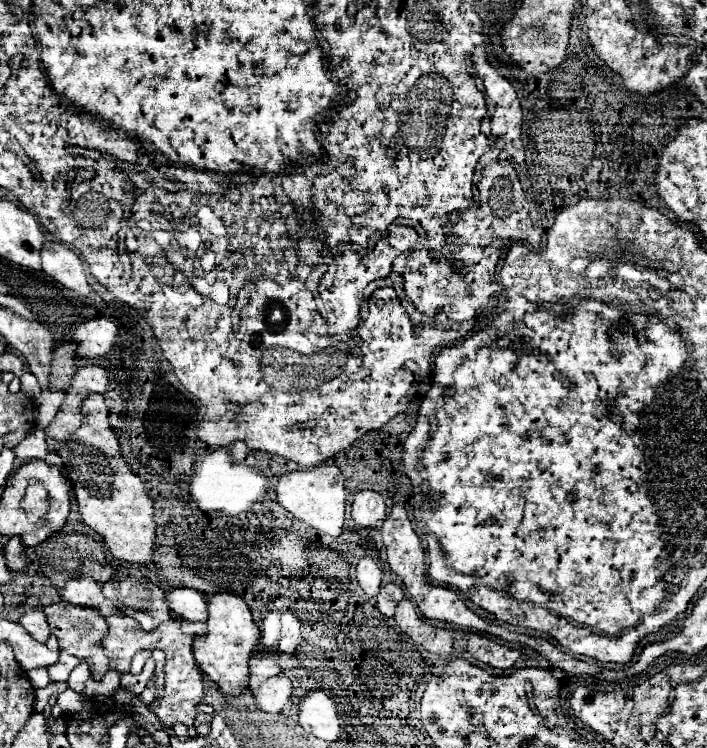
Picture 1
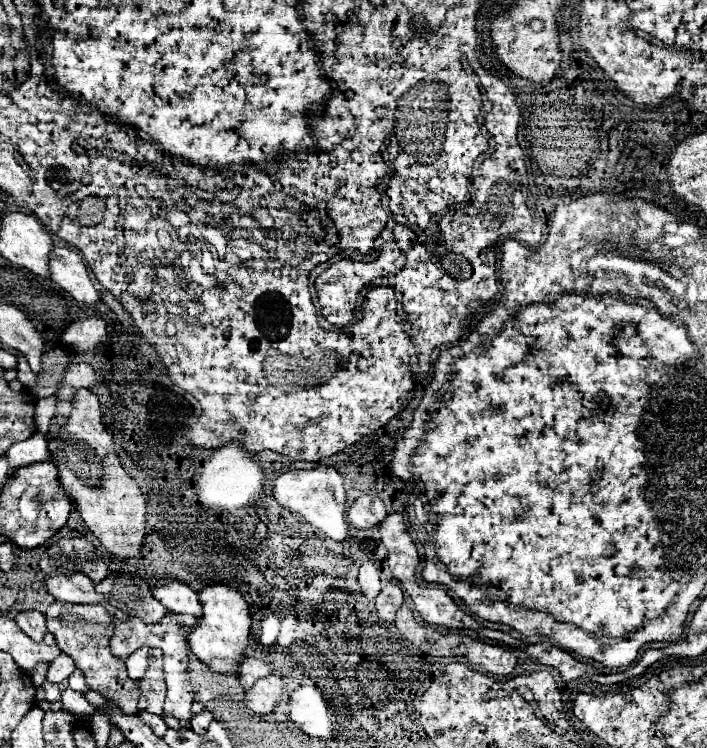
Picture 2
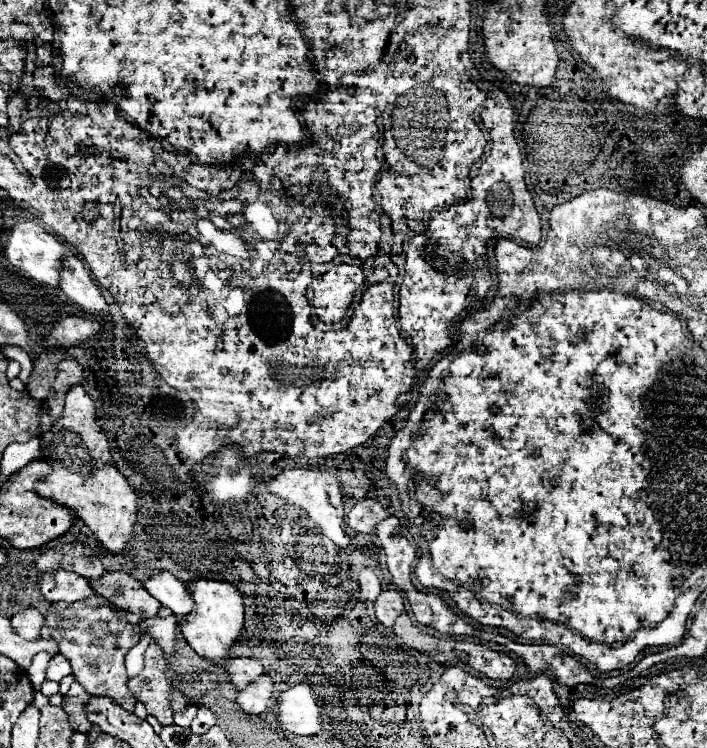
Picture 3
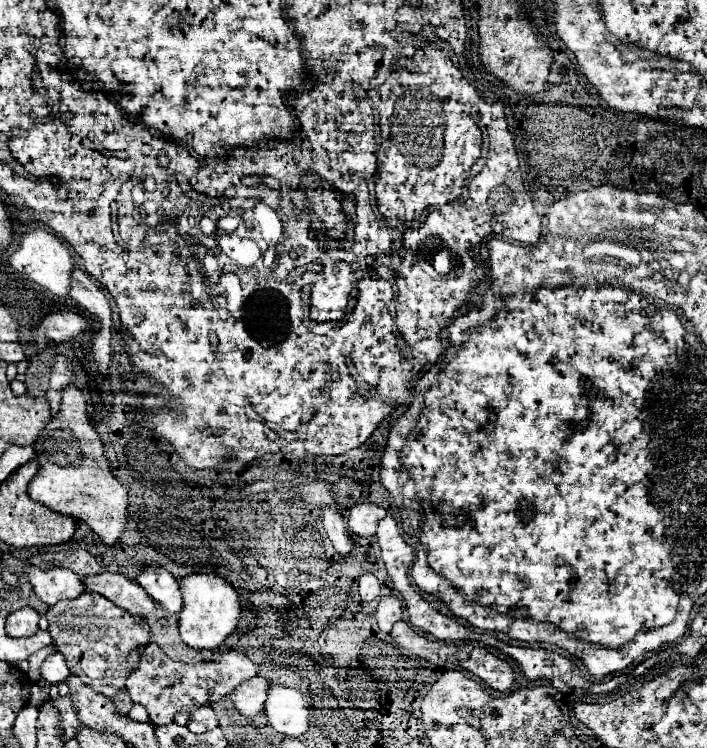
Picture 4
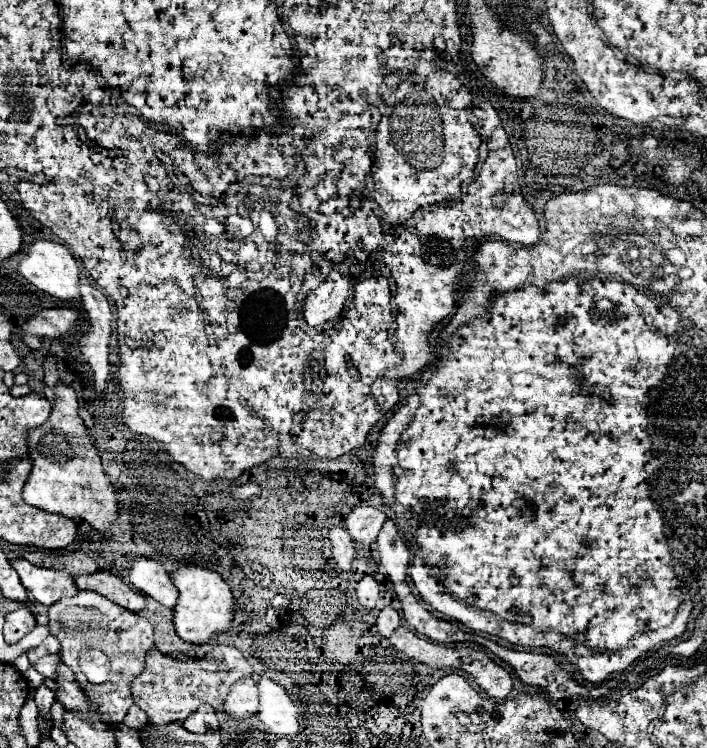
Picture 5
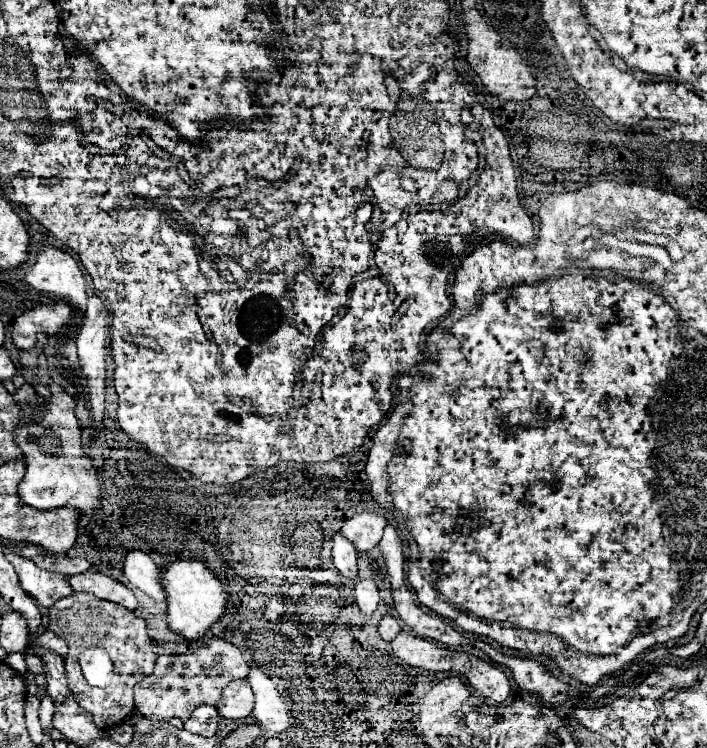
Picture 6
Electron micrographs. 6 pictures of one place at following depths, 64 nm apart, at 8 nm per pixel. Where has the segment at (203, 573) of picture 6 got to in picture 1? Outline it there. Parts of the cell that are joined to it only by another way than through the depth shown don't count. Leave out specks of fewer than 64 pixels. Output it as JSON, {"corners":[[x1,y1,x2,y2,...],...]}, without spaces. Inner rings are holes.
{"corners":[[216,594,208,598,208,622,206,636,194,640,194,658,208,680,212,680,222,694,232,698,248,690,248,662,260,642,260,630,256,628,246,602,234,594]]}

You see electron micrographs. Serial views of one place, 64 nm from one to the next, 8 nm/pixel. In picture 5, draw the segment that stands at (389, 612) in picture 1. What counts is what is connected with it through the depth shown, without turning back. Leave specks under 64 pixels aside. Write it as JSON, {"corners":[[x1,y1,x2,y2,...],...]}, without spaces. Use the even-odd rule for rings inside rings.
{"corners":[[384,606,376,618,376,626,384,638,390,638,394,628,400,626,400,612,394,606]]}

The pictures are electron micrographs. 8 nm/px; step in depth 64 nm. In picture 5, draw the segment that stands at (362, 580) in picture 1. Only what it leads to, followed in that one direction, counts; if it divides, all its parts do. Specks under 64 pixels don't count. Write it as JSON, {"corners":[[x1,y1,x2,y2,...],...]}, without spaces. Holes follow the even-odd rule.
{"corners":[[370,574,364,576,356,586,356,594,358,594,358,600,362,606,374,608,378,602,378,596,380,596,380,588,378,588,378,582,374,580,374,576,370,576]]}

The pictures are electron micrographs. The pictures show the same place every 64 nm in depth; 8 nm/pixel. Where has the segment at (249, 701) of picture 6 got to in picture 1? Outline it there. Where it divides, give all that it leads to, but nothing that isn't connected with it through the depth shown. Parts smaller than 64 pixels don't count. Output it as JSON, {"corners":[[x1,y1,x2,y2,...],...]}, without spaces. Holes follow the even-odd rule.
{"corners":[[284,674,268,678,254,692,256,704,266,712,282,712,282,710,286,710,290,706,290,702,292,702,292,696,294,696,292,680,288,676,284,676]]}

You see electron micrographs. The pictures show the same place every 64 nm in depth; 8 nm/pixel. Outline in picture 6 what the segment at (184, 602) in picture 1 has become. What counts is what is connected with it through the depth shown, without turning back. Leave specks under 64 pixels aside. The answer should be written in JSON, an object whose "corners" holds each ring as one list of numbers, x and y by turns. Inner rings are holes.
{"corners":[[140,550,128,552,124,560,124,574,130,584,158,602,166,602,168,596,162,586,162,570,152,562,152,558]]}

